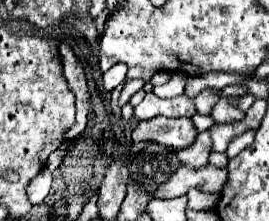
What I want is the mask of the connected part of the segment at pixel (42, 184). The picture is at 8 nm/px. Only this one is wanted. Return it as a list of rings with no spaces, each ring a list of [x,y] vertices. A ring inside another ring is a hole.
[[[43,168],[27,186],[27,196],[31,200],[31,204],[41,204],[51,188],[51,172],[49,168]]]

